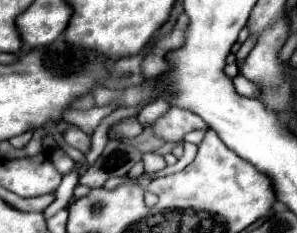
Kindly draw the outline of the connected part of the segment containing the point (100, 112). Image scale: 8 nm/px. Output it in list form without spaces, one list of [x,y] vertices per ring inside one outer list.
[[[108,104],[108,106],[104,106],[104,108],[92,108],[92,110],[86,110],[86,112],[68,108],[68,110],[64,112],[64,120],[66,120],[66,122],[74,122],[74,124],[80,126],[86,134],[92,134],[94,128],[98,126],[98,122],[100,122],[102,118],[106,118],[112,110],[116,110],[114,104]]]

